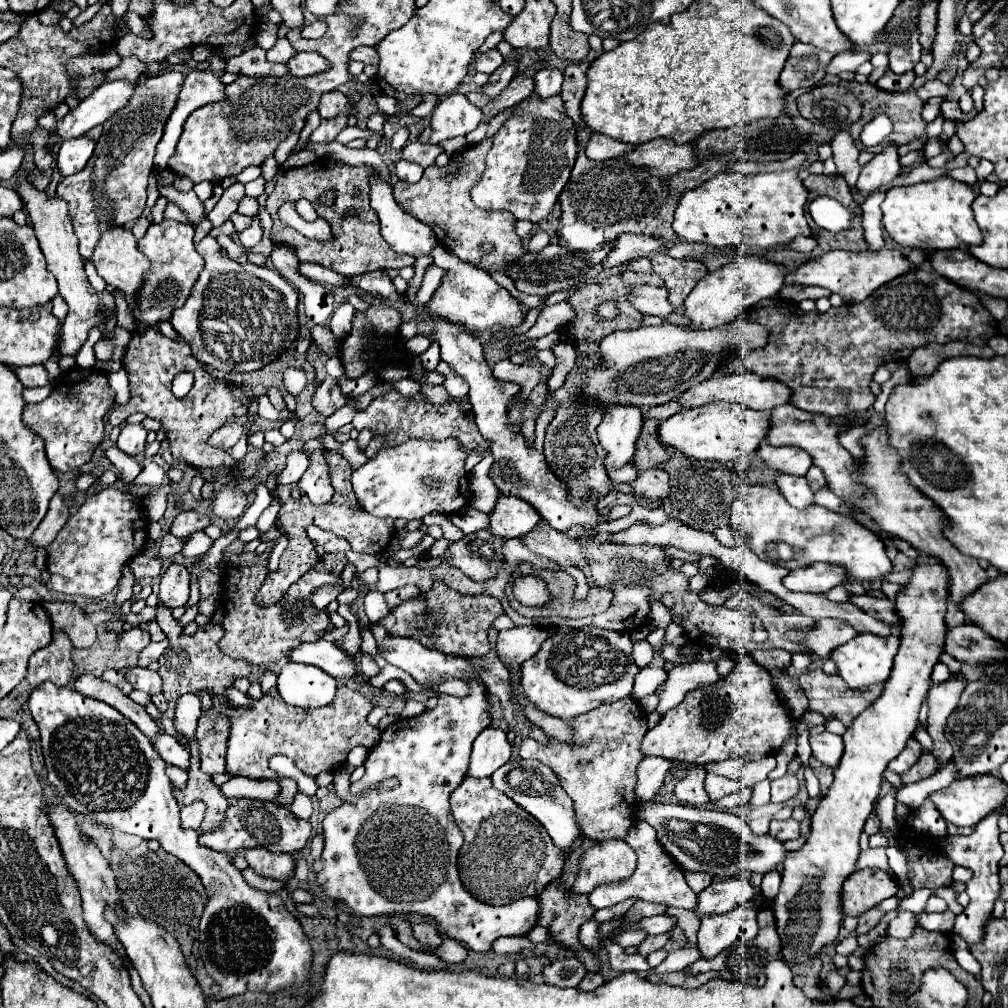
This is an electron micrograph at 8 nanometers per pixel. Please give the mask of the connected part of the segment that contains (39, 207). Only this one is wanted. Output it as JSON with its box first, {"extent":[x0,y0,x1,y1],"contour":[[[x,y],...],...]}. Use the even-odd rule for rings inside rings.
{"extent":[14,170,116,356],"contour":[[[28,170],[18,172],[18,182],[16,182],[14,190],[24,200],[30,224],[32,224],[36,238],[40,242],[40,248],[46,256],[48,270],[56,276],[58,286],[60,286],[60,296],[68,304],[68,314],[66,314],[66,320],[62,322],[58,354],[60,356],[76,356],[92,328],[96,328],[96,326],[106,328],[108,318],[112,318],[116,314],[116,300],[114,300],[112,292],[108,292],[108,290],[96,292],[90,286],[86,272],[84,272],[84,258],[78,252],[78,238],[74,234],[74,226],[72,226],[72,218],[68,214],[66,200],[60,200],[58,196],[48,196],[46,190],[38,190],[34,186],[34,172],[28,172]]]}

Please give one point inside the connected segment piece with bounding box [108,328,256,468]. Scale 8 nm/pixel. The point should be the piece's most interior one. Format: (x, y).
(151, 358)

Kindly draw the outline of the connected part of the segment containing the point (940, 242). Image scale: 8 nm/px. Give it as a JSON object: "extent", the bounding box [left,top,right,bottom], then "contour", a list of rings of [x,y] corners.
{"extent":[882,176,982,250],"contour":[[[940,176],[930,182],[918,182],[912,186],[894,186],[886,192],[882,202],[882,222],[890,238],[900,246],[922,250],[968,248],[982,242],[980,228],[970,208],[974,198],[976,194],[972,186],[950,176]]]}

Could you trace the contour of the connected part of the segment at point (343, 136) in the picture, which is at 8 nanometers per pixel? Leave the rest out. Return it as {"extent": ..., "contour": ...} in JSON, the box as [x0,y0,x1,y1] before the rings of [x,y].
{"extent":[336,126,373,145],"contour":[[[348,126],[336,137],[336,141],[346,145],[348,142],[356,138],[369,139],[372,135],[373,133],[369,130],[363,130],[358,128],[357,126]]]}

